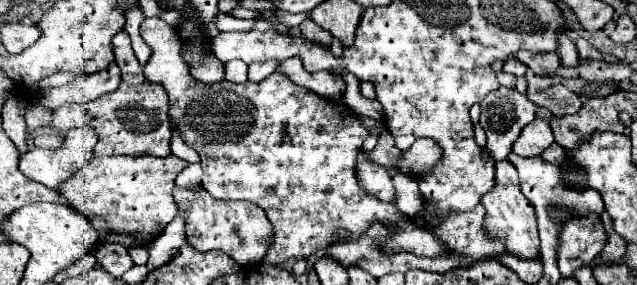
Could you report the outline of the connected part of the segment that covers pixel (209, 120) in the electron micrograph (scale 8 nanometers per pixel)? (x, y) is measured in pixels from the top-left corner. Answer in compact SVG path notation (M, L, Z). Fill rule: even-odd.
M158 16L146 18L146 20L142 22L142 26L140 26L140 36L142 36L142 40L152 48L152 56L150 56L148 64L144 66L144 74L146 74L148 80L158 82L158 84L162 84L162 86L166 88L166 92L168 92L168 96L170 96L170 112L168 112L168 114L170 114L172 122L180 128L184 142L186 142L188 146L192 146L192 148L200 154L200 158L202 158L202 170L204 170L202 184L204 184L204 190L206 190L208 194L212 194L214 198L220 198L220 200L248 200L248 202L254 202L254 204L258 204L260 208L264 208L268 220L272 222L272 226L274 226L274 242L272 242L272 244L274 244L274 246L268 250L266 262L276 264L276 266L282 266L282 264L286 264L286 260L290 260L290 258L308 258L308 256L312 256L312 254L316 254L316 252L322 252L322 250L326 250L330 244L334 244L334 240L338 238L338 230L340 230L340 228L344 228L344 230L350 232L350 238L348 238L348 240L356 240L372 222L394 224L394 226L400 228L400 230L396 232L394 238L390 238L390 240L384 242L384 250L386 250L386 252L412 252L412 254L416 254L416 256L428 256L428 258L438 256L438 254L444 252L444 246L442 246L442 242L440 242L436 236L432 236L428 230L416 226L408 216L400 214L400 212L396 210L394 204L380 202L380 200L368 196L368 194L358 186L358 180L356 180L356 174L354 174L354 170L356 170L356 158L358 158L358 152L360 152L360 148L362 148L362 142L364 142L366 136L368 136L368 130L358 122L356 112L354 112L352 108L340 106L340 104L332 104L332 102L328 102L328 100L324 100L324 98L312 94L310 90L292 84L284 74L278 74L278 72L274 72L272 76L268 76L266 80L262 80L262 82L258 82L258 84L254 84L254 82L232 84L232 82L226 82L226 80L224 80L224 82L216 82L216 84L202 84L202 82L196 82L196 80L190 76L190 70L188 70L188 66L184 64L184 60L182 60L182 56L180 56L182 40L180 40L180 36L176 34L174 26L166 24L166 22L164 22L162 18L158 18Z

